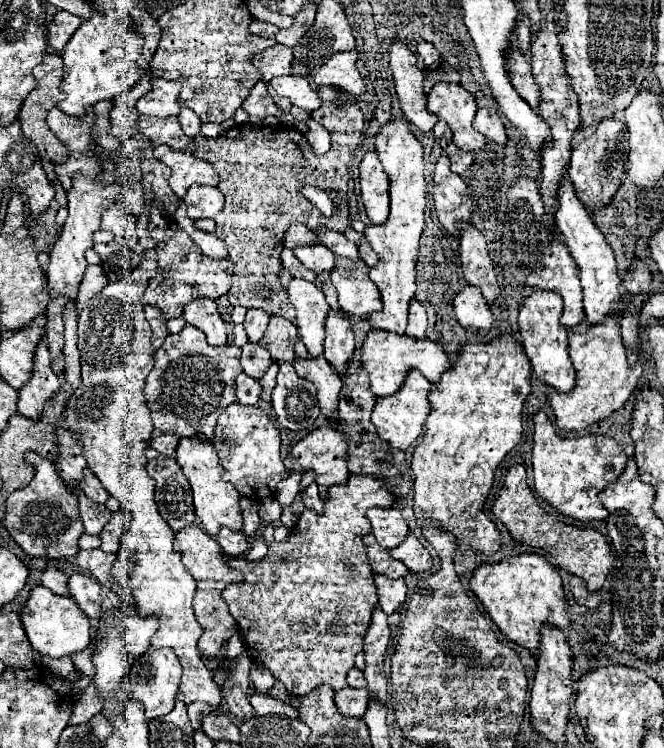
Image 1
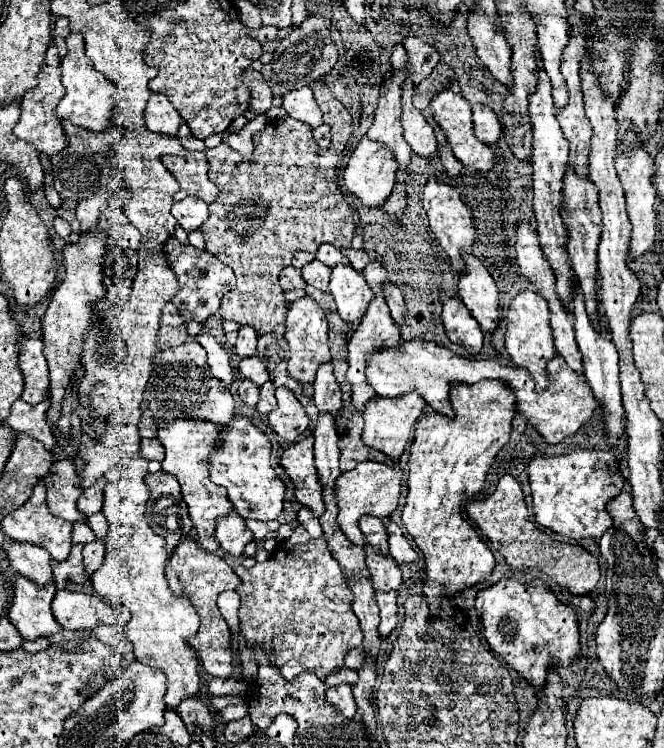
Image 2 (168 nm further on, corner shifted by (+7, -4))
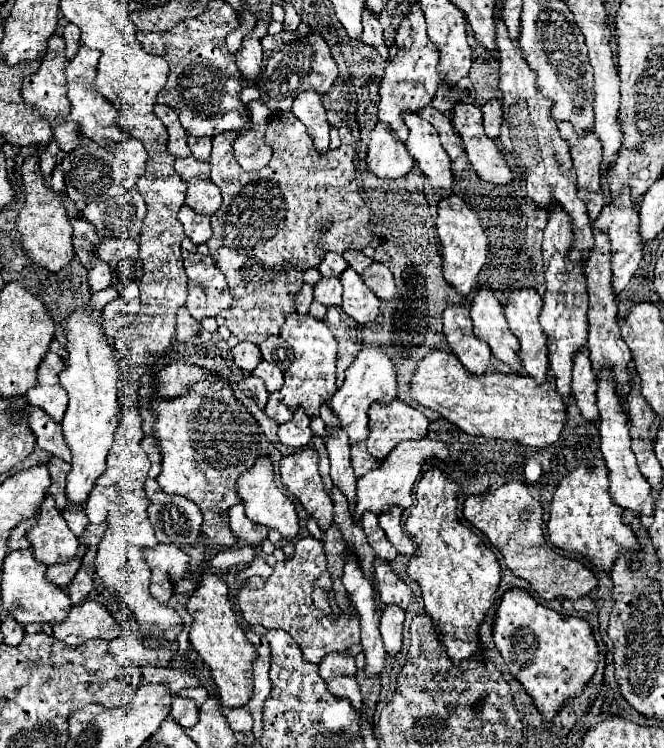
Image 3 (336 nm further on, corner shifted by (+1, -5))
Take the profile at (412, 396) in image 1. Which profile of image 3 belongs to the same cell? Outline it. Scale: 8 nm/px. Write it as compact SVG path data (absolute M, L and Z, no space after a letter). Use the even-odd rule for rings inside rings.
M393 399L389 405L375 403L369 409L369 453L383 461L401 441L423 439L427 435L429 419L411 405Z

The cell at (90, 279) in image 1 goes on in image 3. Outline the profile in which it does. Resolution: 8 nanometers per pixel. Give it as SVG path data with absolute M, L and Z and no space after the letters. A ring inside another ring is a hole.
M117 297L115 301L111 301L109 305L105 305L105 309L101 311L103 317L103 329L105 335L109 337L109 343L115 343L115 333L123 327L127 327L129 323L135 321L135 317L141 311L141 301L133 299L133 301L125 301L123 297Z

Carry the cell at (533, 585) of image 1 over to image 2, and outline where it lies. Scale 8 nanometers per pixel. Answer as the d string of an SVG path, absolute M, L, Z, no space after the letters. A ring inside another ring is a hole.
M517 578L499 580L477 594L475 610L491 650L535 690L543 688L549 668L571 666L575 658L579 658L579 626L573 608L559 602L539 580L533 580L531 584L523 584Z

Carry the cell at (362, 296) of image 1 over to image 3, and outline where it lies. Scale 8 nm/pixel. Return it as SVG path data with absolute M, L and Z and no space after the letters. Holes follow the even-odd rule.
M345 269L339 275L343 283L343 305L341 309L353 317L357 323L371 323L379 315L381 301L371 293L371 289L363 283L363 279L353 273L353 269Z

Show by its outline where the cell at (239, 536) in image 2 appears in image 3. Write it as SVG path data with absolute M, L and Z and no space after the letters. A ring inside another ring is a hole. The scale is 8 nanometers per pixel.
M241 503L229 509L229 527L233 535L239 539L239 543L245 543L245 545L257 547L267 539L267 527L257 525L251 519L247 519Z

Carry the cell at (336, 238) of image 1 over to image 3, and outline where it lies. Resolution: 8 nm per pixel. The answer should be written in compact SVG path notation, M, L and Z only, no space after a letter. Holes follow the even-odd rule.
M325 253L323 261L319 263L319 271L323 277L333 277L333 275L341 275L347 269L345 259L337 253Z

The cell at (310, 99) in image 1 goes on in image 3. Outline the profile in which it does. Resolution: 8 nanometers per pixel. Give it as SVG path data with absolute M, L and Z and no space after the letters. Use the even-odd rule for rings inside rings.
M307 89L293 101L293 115L305 123L315 147L319 151L327 151L329 145L329 123L325 119L325 107L321 103L321 95Z

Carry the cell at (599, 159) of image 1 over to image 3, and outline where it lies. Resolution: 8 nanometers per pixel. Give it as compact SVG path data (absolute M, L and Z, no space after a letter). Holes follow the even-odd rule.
M593 231L595 247L587 255L585 277L589 289L589 339L587 349L593 363L593 371L609 367L615 371L615 381L619 385L619 393L629 393L629 375L627 365L631 361L631 351L627 343L621 339L619 323L617 323L617 297L611 289L611 251L609 251L609 235L603 231Z

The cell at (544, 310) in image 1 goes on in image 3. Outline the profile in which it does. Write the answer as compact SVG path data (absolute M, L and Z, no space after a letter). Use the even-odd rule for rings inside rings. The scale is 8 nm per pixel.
M521 289L515 291L507 305L505 305L505 317L509 321L509 329L515 333L515 337L519 339L519 359L523 363L523 369L529 377L535 379L537 385L545 383L545 373L549 367L549 347L547 347L547 335L543 333L541 325L539 325L539 313L543 309L543 299L535 289Z

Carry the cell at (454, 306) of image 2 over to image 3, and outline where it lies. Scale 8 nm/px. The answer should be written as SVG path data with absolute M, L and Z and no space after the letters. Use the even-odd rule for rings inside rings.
M449 305L443 313L443 331L449 347L459 357L469 373L481 375L487 371L491 349L487 341L479 339L473 333L469 307L467 305Z

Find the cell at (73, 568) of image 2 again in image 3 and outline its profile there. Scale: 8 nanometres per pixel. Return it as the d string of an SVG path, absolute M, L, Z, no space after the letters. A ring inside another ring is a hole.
M81 543L77 555L75 555L71 561L67 561L65 565L53 565L53 567L49 567L49 569L47 569L47 571L49 571L49 581L53 581L53 583L59 585L59 587L67 587L67 585L73 581L75 573L79 571L81 559L83 559L85 551L87 551L87 545Z

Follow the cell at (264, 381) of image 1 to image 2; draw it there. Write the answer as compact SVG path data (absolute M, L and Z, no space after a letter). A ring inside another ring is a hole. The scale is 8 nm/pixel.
M265 382L261 386L261 402L257 404L257 412L261 416L267 416L269 412L275 410L275 404L277 404L277 400L275 400L275 386L273 386L273 382Z

